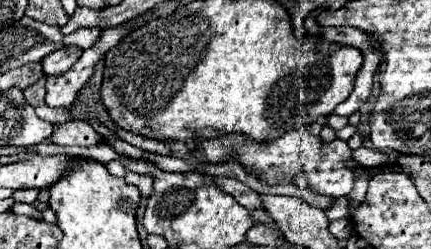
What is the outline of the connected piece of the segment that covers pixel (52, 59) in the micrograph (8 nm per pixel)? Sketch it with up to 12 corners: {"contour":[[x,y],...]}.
{"contour":[[61,47],[41,59],[45,75],[63,75],[83,51]]}

